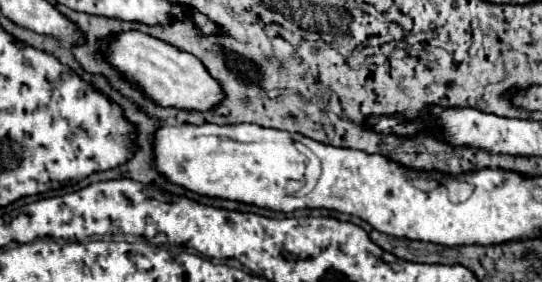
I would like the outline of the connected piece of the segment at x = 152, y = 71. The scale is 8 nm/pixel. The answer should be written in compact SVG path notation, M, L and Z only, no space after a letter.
M127 31L113 37L109 41L107 59L123 77L137 83L139 89L145 91L145 95L149 95L163 107L209 111L225 97L219 83L207 73L197 57L139 31Z

